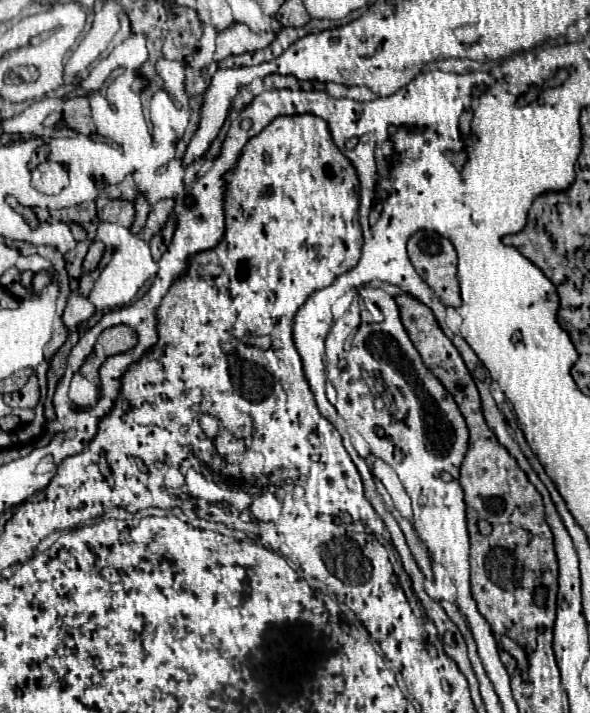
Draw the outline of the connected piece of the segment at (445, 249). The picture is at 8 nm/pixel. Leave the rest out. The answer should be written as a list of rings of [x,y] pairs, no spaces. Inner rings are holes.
[[[416,232],[408,240],[408,256],[444,306],[458,308],[462,304],[456,278],[456,250],[450,240],[436,232]]]

